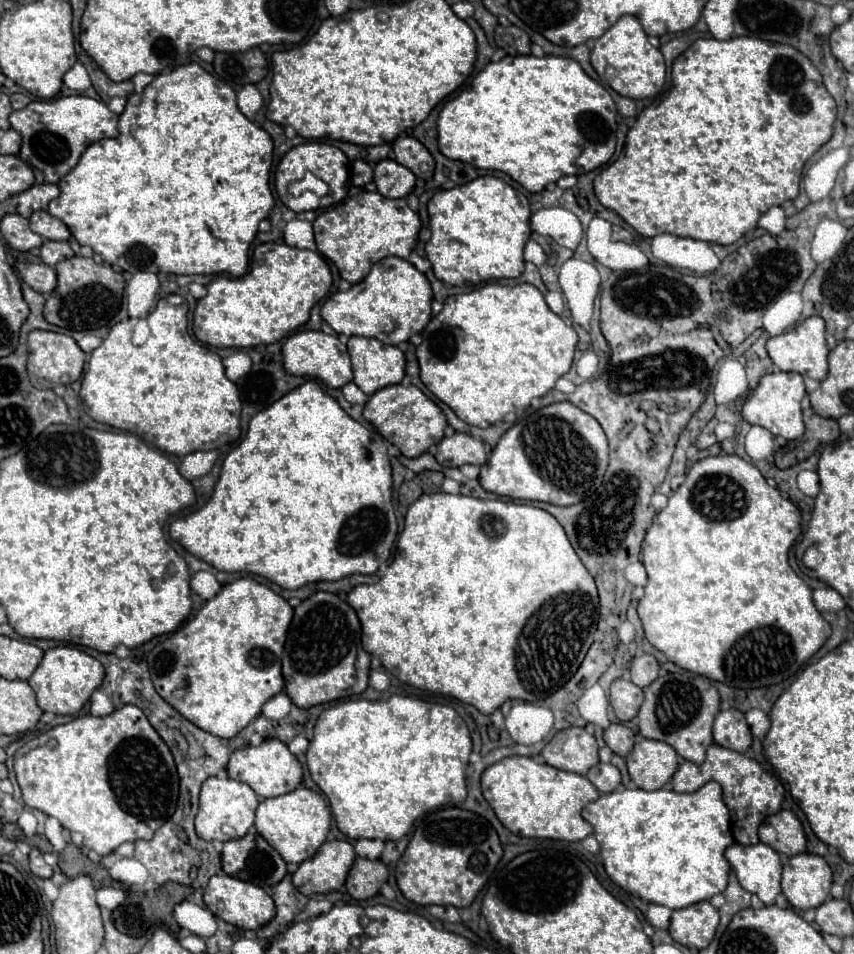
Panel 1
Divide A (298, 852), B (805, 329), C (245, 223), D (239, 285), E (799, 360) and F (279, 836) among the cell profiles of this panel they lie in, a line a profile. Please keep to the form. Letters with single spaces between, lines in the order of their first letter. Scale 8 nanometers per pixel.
A F
B E
C
D

